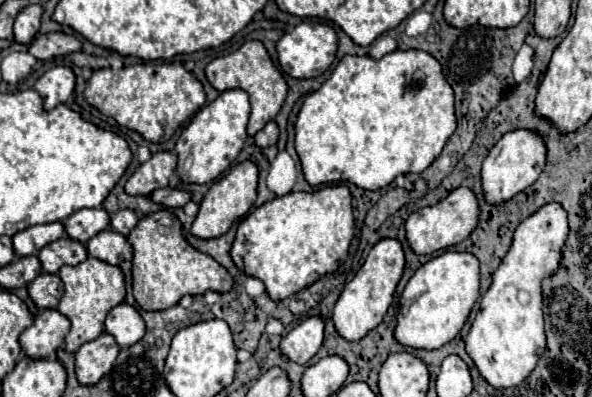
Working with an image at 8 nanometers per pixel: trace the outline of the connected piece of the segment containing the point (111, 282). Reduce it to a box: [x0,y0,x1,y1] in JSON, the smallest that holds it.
[56,257,126,353]

